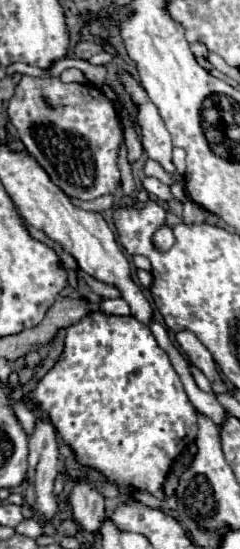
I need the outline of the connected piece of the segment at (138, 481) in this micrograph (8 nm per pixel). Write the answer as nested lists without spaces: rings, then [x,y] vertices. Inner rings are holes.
[[[91,312],[81,322],[69,326],[61,360],[39,380],[31,400],[39,404],[37,410],[41,414],[51,418],[57,434],[69,444],[81,466],[99,470],[109,482],[133,490],[159,490],[173,460],[197,436],[199,414],[191,400],[187,400],[169,356],[159,348],[149,326],[133,316]]]

